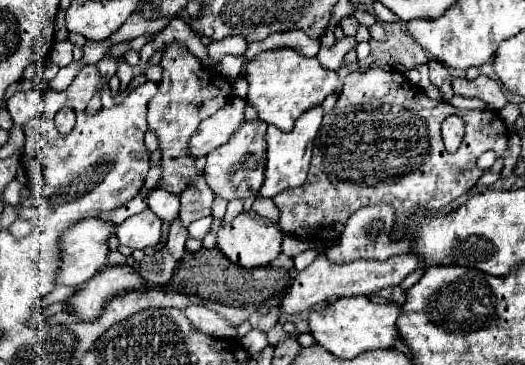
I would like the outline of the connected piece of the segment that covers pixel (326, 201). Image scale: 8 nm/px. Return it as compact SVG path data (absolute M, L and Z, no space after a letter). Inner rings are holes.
M370 68L364 72L356 70L344 78L344 86L336 106L322 120L322 126L314 140L312 164L306 184L302 184L302 188L280 192L272 198L280 210L280 228L304 240L308 238L334 244L342 234L350 214L362 206L388 202L396 208L398 222L408 218L414 210L440 210L458 196L466 194L484 174L484 170L476 166L476 158L486 150L494 150L498 154L498 160L488 172L500 172L504 166L502 152L506 150L506 146L508 128L500 114L496 114L494 110L458 110L448 102L430 100L422 88L410 86L408 80L398 72L386 72L380 68ZM448 114L460 116L466 124L464 142L454 154L444 148L440 134L440 124Z

